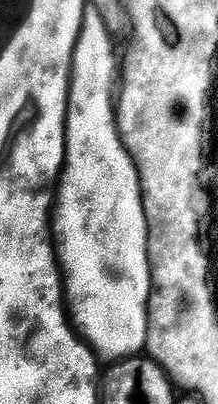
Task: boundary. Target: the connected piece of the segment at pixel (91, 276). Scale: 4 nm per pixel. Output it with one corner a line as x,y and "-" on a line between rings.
80,33
78,44
74,50
74,67
70,70
70,100
66,114
66,165
62,168
60,182
56,187
56,206
52,211
52,238
56,244
58,266
64,280
64,302
68,308
68,315
77,334
90,344
91,351
102,361
106,361
106,359
125,361
137,356
145,348
146,334
150,324
148,308
152,286
150,282
150,230
142,200
142,182
128,149
122,144
122,135
118,131
116,88
120,83
120,59
119,56
114,55
116,55
116,45
108,45
107,41
106,45
102,45
102,47
94,47
94,39
90,39
88,33

